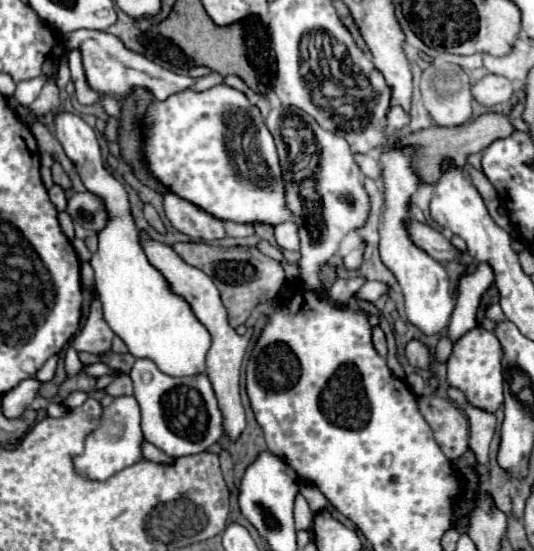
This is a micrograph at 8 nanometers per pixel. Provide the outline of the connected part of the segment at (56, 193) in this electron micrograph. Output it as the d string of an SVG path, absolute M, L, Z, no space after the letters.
M54 185L48 193L50 193L50 199L56 205L56 209L66 211L66 193L64 193L64 189L60 185Z

